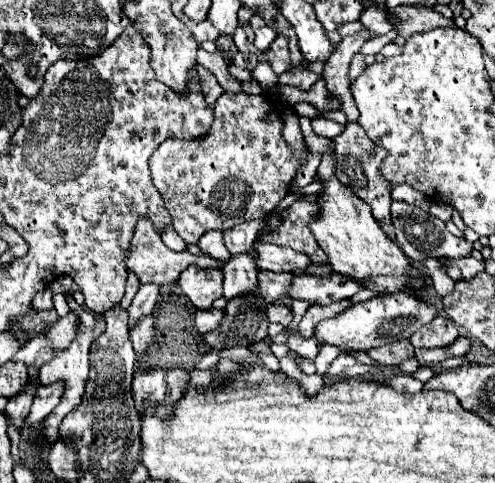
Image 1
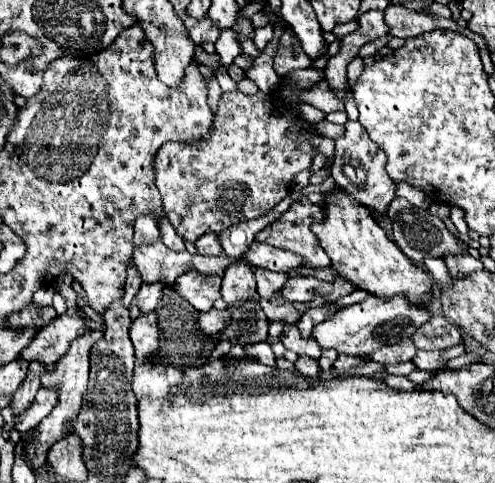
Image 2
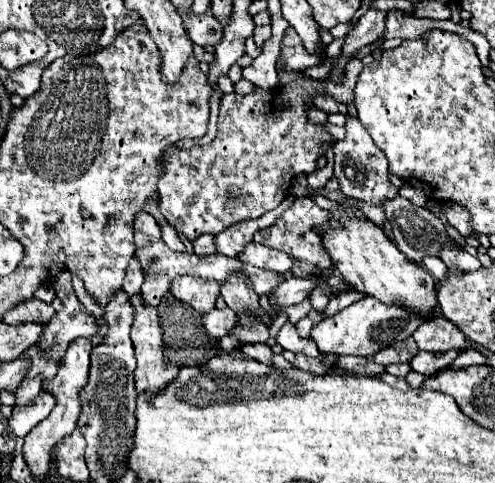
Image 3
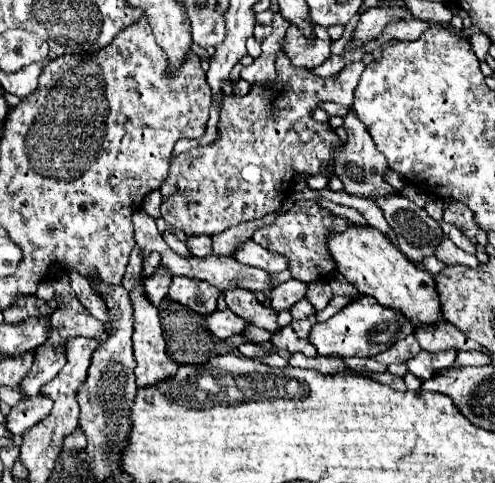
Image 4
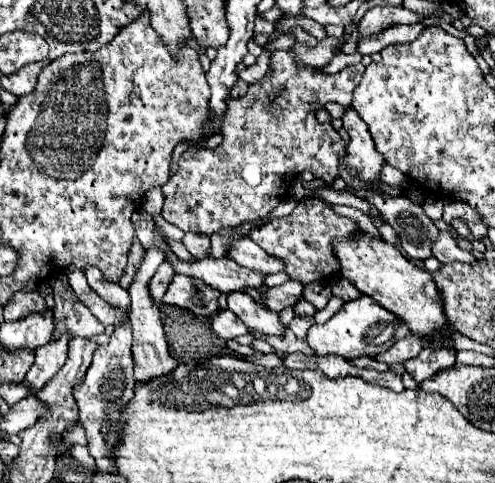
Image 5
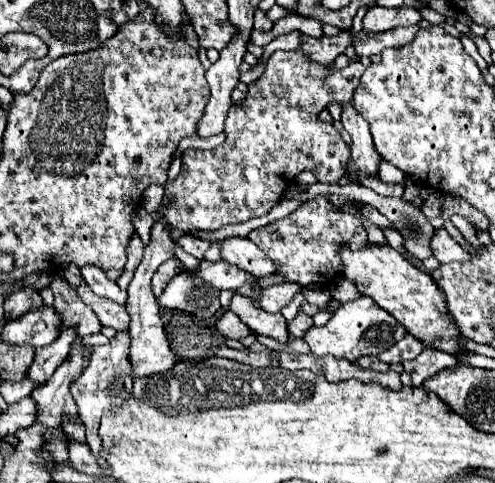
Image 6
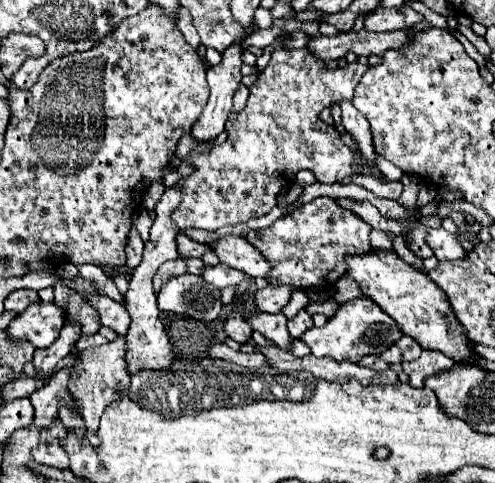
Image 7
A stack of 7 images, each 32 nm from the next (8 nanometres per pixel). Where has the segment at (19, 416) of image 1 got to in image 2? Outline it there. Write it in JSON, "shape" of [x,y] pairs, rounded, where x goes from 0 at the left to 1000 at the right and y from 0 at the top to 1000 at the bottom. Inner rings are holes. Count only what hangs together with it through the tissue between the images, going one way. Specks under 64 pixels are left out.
{"shape":[[[61,754],[61,766],[57,766],[57,778],[48,787],[48,795],[32,807],[32,816],[24,820],[24,832],[20,832],[20,849],[28,861],[40,861],[40,853],[53,853],[57,841],[65,836],[77,803],[81,803],[81,774],[85,774],[89,758],[85,754]]]}

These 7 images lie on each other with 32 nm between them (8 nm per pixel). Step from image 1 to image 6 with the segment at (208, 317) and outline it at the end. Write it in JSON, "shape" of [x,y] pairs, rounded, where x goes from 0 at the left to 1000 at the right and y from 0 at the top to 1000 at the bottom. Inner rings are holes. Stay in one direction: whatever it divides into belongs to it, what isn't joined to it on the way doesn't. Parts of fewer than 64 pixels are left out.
{"shape":[[[457,642],[440,667],[436,667],[436,687],[448,692],[453,700],[469,700],[469,704],[485,704],[493,696],[505,692],[505,679],[465,642]]]}

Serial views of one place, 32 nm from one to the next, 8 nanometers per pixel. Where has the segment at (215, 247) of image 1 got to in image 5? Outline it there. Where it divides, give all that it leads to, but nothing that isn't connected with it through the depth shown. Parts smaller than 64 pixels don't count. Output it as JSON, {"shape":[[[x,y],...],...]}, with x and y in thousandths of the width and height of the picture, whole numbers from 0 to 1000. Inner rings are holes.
{"shape":[[[376,484],[368,493],[368,505],[380,513],[380,522],[404,538],[404,534],[416,534],[420,522],[424,522],[424,493],[420,489],[396,489],[396,484]]]}

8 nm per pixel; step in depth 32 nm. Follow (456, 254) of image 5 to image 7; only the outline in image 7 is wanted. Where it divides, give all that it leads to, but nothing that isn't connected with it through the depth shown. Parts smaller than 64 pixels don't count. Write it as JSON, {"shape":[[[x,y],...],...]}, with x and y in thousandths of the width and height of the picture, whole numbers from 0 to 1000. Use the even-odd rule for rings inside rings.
{"shape":[[[873,472],[865,484],[865,509],[873,513],[877,530],[889,542],[909,542],[909,538],[933,538],[941,530],[941,518],[925,505],[925,497],[901,480],[897,472]]]}

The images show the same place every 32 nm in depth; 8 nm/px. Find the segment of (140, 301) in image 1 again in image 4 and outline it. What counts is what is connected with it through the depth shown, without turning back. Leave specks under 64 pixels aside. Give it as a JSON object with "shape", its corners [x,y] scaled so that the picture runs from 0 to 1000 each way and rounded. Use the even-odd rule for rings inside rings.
{"shape":[[[323,559],[315,571],[303,571],[303,576],[291,584],[291,605],[295,605],[303,629],[319,634],[319,629],[327,625],[327,617],[339,609],[343,580],[347,580],[347,571],[343,571],[335,559]]]}

